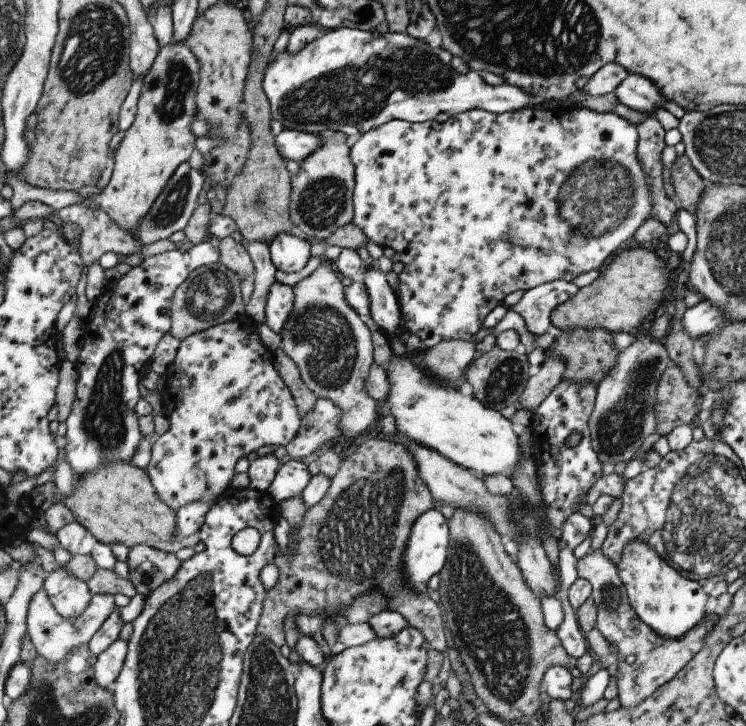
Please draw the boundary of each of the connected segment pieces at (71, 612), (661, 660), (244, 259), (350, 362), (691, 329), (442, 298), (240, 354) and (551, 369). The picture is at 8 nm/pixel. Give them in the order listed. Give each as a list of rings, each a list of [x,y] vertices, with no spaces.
[[[60,565],[49,573],[44,588],[57,612],[68,619],[78,619],[92,603],[93,594],[88,583],[76,578],[67,566]]]
[[[601,550],[591,552],[577,562],[579,577],[590,582],[591,598],[596,606],[594,626],[599,630],[609,648],[615,650],[613,660],[617,662],[614,674],[617,696],[620,707],[631,708],[647,698],[654,690],[665,684],[676,672],[685,666],[702,647],[706,636],[712,631],[715,622],[709,621],[709,613],[705,613],[683,636],[666,639],[653,632],[649,626],[641,622],[636,611],[629,604],[624,584],[621,582],[617,566],[609,560]]]
[[[225,237],[218,240],[216,238],[215,241],[220,252],[219,262],[223,263],[227,268],[233,269],[243,279],[256,272],[253,259],[247,252],[245,245],[237,242],[232,237]]]
[[[323,259],[322,264],[294,286],[295,307],[287,327],[280,334],[284,352],[297,364],[303,380],[318,397],[330,398],[344,412],[340,427],[342,436],[348,442],[367,434],[371,422],[381,418],[377,411],[377,401],[368,393],[366,382],[373,366],[373,340],[367,324],[361,320],[358,310],[348,301],[346,287],[341,282],[341,274],[334,263]]]
[[[700,298],[700,301],[694,306],[685,309],[681,318],[683,330],[692,340],[717,332],[725,322],[726,316],[722,315],[721,307],[703,298]]]
[[[527,107],[521,111],[507,111],[506,113],[495,114],[483,109],[473,109],[456,115],[455,117],[449,117],[445,122],[439,123],[435,120],[425,121],[422,123],[410,123],[401,119],[395,119],[379,128],[366,132],[360,139],[352,146],[352,161],[356,164],[356,191],[354,192],[354,219],[353,223],[357,224],[361,230],[370,238],[371,241],[380,245],[382,248],[389,246],[401,255],[401,260],[404,264],[404,269],[401,274],[398,275],[398,285],[396,290],[397,301],[399,302],[399,308],[401,308],[401,316],[404,320],[405,327],[411,334],[415,334],[420,339],[420,350],[427,351],[436,347],[441,341],[450,341],[455,339],[475,340],[477,332],[481,332],[483,328],[483,322],[487,318],[487,314],[491,314],[497,306],[501,306],[505,302],[505,298],[509,294],[513,294],[515,290],[523,290],[524,292],[531,291],[532,288],[541,286],[542,284],[563,279],[569,282],[574,282],[580,274],[583,274],[585,270],[589,268],[597,268],[597,264],[601,264],[603,260],[611,259],[621,248],[621,244],[625,244],[628,240],[631,240],[633,231],[648,217],[649,209],[652,201],[650,200],[650,194],[648,193],[648,184],[645,178],[645,172],[641,168],[639,160],[637,160],[637,144],[639,140],[639,134],[637,128],[633,124],[629,123],[625,119],[618,117],[615,113],[598,113],[585,107],[561,107],[557,110],[553,109],[541,109]]]
[[[248,318],[235,319],[227,321],[201,332],[196,332],[187,338],[184,338],[177,350],[174,361],[166,368],[163,374],[166,378],[165,390],[162,393],[161,402],[163,410],[171,421],[171,430],[161,435],[152,446],[152,457],[146,471],[152,478],[156,491],[160,497],[177,513],[180,508],[185,505],[194,503],[195,501],[209,501],[216,497],[224,496],[231,490],[231,482],[235,476],[235,466],[241,458],[247,458],[251,452],[257,452],[259,448],[265,445],[287,446],[300,432],[303,426],[303,418],[298,407],[296,397],[293,396],[292,389],[283,382],[281,374],[277,372],[275,364],[273,364],[273,352],[261,342],[259,336],[259,325],[252,323]]]
[[[549,357],[541,370],[533,375],[520,398],[517,408],[536,410],[540,404],[561,384],[566,373],[566,360],[561,357]]]

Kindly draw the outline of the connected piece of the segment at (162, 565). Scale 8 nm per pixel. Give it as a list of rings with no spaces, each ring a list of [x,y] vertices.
[[[142,544],[130,549],[126,564],[129,568],[127,578],[136,587],[138,594],[150,595],[176,576],[182,562],[175,554]]]

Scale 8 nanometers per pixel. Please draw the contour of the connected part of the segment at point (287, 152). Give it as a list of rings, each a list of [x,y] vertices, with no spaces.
[[[283,129],[276,137],[276,147],[288,160],[296,160],[302,163],[316,148],[322,147],[323,134],[316,135],[297,129]]]

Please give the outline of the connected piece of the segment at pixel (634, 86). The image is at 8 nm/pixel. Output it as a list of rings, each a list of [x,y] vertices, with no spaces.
[[[628,74],[613,91],[619,103],[631,110],[647,114],[659,107],[664,98],[661,91],[648,78]]]

